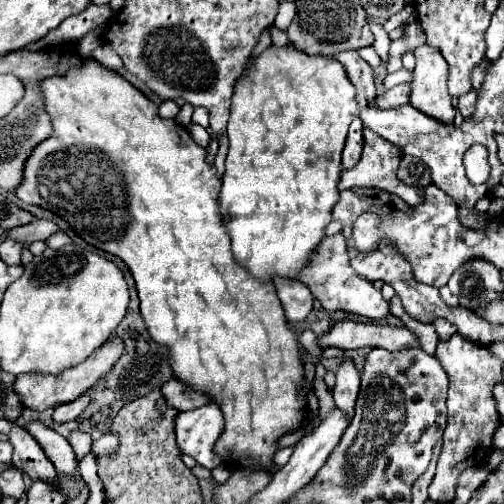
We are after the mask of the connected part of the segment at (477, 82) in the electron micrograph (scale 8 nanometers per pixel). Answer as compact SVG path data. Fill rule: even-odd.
M484 59L477 67L474 68L471 76L472 87L479 91L481 85L484 81L486 70L490 61L488 59Z

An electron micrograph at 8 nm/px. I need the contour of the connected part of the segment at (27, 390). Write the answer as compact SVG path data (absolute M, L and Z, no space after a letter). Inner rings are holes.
M113 335L97 351L93 351L93 355L89 355L77 367L73 367L69 371L63 371L61 375L17 375L15 391L23 397L21 403L25 407L31 407L31 409L37 409L37 411L45 411L49 407L69 403L69 401L77 399L79 395L83 395L87 389L91 389L103 375L107 375L107 371L113 369L117 359L123 355L123 347L125 347L125 343L121 341L121 337Z

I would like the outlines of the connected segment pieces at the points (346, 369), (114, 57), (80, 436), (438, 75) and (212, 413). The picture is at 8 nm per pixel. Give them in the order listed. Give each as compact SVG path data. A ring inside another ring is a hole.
M345 357L335 375L337 375L337 383L333 387L335 405L341 407L349 417L353 417L355 399L359 395L359 385L361 385L361 373L357 371L355 361L351 357Z
M105 41L93 51L93 59L97 59L101 65L105 65L107 69L115 69L115 71L119 71L121 69L121 57L109 47L109 45L105 45Z
M73 431L73 433L67 437L67 441L69 441L69 445L73 447L77 459L83 459L87 453L91 453L91 443L93 443L93 439L91 439L89 433L85 433L85 431Z
M417 47L413 51L417 65L411 81L411 105L433 119L451 123L455 111L447 91L447 63L441 51L433 47Z
M217 403L179 413L175 427L177 445L185 455L195 457L195 461L209 471L225 465L225 461L213 451L213 443L217 443L223 431L223 415Z

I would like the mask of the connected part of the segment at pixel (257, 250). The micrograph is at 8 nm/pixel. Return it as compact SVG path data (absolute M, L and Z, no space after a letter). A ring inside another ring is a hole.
M269 45L261 55L257 55L243 69L243 75L233 85L231 115L229 115L229 125L227 125L229 151L227 151L227 159L225 159L225 175L223 175L223 189L219 193L219 201L221 201L221 213L225 217L227 233L231 237L231 251L233 251L235 259L245 269L249 269L255 277L259 277L263 281L271 281L275 275L297 279L297 273L309 263L309 257L311 257L313 249L325 237L327 223L331 223L331 209L339 201L337 183L339 183L339 173L341 173L341 151L345 147L347 129L349 129L351 121L357 115L359 115L359 109L357 109L357 101L355 101L355 87L349 81L349 75L345 71L345 67L333 57L307 55L303 51L297 51L293 45L285 45L285 47Z

